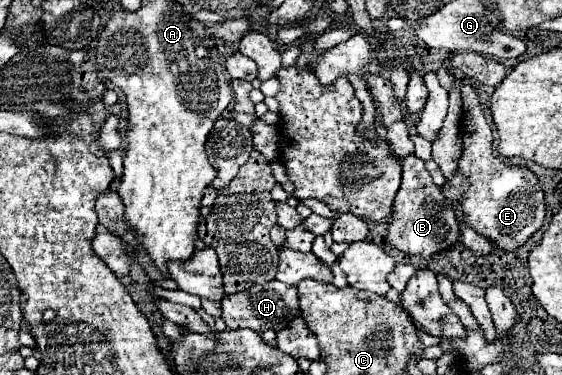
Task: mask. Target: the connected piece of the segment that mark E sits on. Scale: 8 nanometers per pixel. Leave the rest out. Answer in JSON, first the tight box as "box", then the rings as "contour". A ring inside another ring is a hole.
{"box":[459,85,545,251],"contour":[[[471,85],[461,87],[461,97],[463,97],[463,121],[461,121],[461,139],[463,139],[463,155],[459,159],[459,173],[463,173],[469,181],[471,187],[465,193],[463,199],[463,209],[467,215],[467,223],[477,231],[483,233],[485,239],[497,243],[505,251],[513,251],[515,247],[523,245],[541,225],[545,219],[545,199],[543,199],[543,189],[539,179],[535,177],[533,171],[527,167],[519,165],[507,165],[503,159],[499,159],[493,153],[493,131],[485,119],[485,113],[481,109],[479,97]]]}

